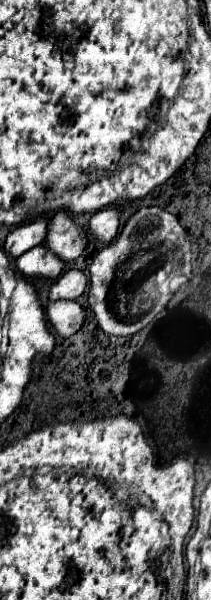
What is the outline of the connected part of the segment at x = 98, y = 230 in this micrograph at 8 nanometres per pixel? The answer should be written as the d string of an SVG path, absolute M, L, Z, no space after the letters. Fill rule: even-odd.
M106 208L100 210L92 216L92 220L88 222L88 232L98 238L100 242L110 242L116 238L118 230L120 230L120 216L122 212L118 208Z

